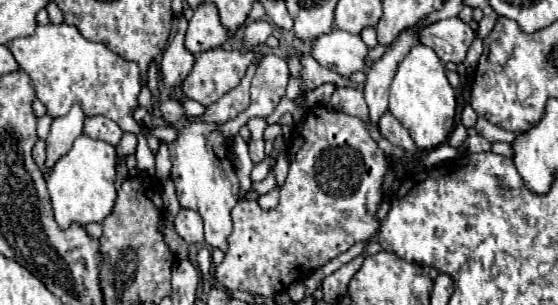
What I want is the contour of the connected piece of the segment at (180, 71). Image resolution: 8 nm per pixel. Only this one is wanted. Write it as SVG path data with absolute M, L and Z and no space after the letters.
M180 17L178 19L178 33L172 39L172 43L168 43L168 47L164 49L164 55L162 55L160 73L162 73L166 87L180 85L184 81L184 77L192 71L194 55L188 53L188 49L184 47L186 27L188 27L188 21L184 17Z

